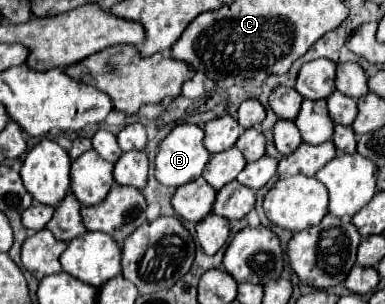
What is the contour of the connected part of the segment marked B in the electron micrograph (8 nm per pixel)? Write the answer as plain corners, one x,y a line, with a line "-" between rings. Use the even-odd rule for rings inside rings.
191,123
177,125
159,145
155,157
155,179
163,183
189,183
197,179
209,161
203,147
203,129

